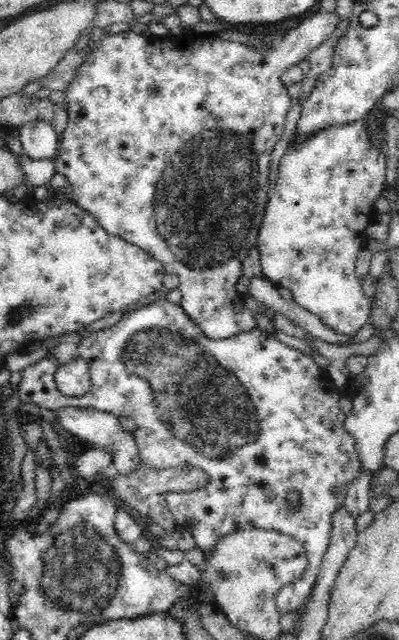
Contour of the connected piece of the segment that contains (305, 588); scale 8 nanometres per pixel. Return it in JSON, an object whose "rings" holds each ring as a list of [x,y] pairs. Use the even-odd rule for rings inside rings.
{"rings":[[[164,300],[156,303],[150,303],[140,307],[137,311],[126,314],[118,323],[112,327],[104,328],[88,334],[80,343],[78,343],[78,357],[82,358],[89,367],[91,377],[90,390],[82,396],[66,397],[58,392],[55,383],[55,373],[59,366],[54,357],[40,359],[36,363],[25,367],[21,373],[21,381],[18,387],[21,404],[34,403],[39,407],[46,409],[60,409],[60,407],[79,407],[92,408],[101,412],[108,412],[115,416],[127,417],[129,423],[134,425],[134,437],[138,450],[140,450],[140,464],[148,464],[154,468],[166,469],[173,467],[202,468],[209,477],[208,485],[200,487],[196,491],[188,493],[166,493],[165,498],[169,505],[169,510],[174,514],[178,530],[190,532],[194,536],[198,549],[204,553],[204,557],[209,556],[213,547],[219,543],[222,537],[234,533],[234,531],[246,531],[246,529],[266,529],[268,531],[278,531],[282,534],[292,536],[296,541],[300,541],[305,547],[308,559],[308,565],[304,571],[304,576],[294,579],[291,583],[284,584],[276,595],[276,608],[280,615],[297,611],[300,605],[303,605],[308,599],[317,575],[322,565],[322,558],[325,556],[329,546],[330,533],[332,533],[332,516],[339,507],[344,504],[348,485],[360,475],[368,473],[361,464],[358,450],[355,446],[355,439],[345,428],[346,414],[340,410],[339,400],[343,394],[336,388],[330,374],[327,370],[320,368],[312,356],[304,354],[298,349],[294,349],[280,342],[272,334],[264,333],[258,327],[250,332],[240,333],[224,339],[212,339],[206,337],[184,311],[180,304],[170,303]],[[296,495],[298,505],[290,504],[288,497]]]}

